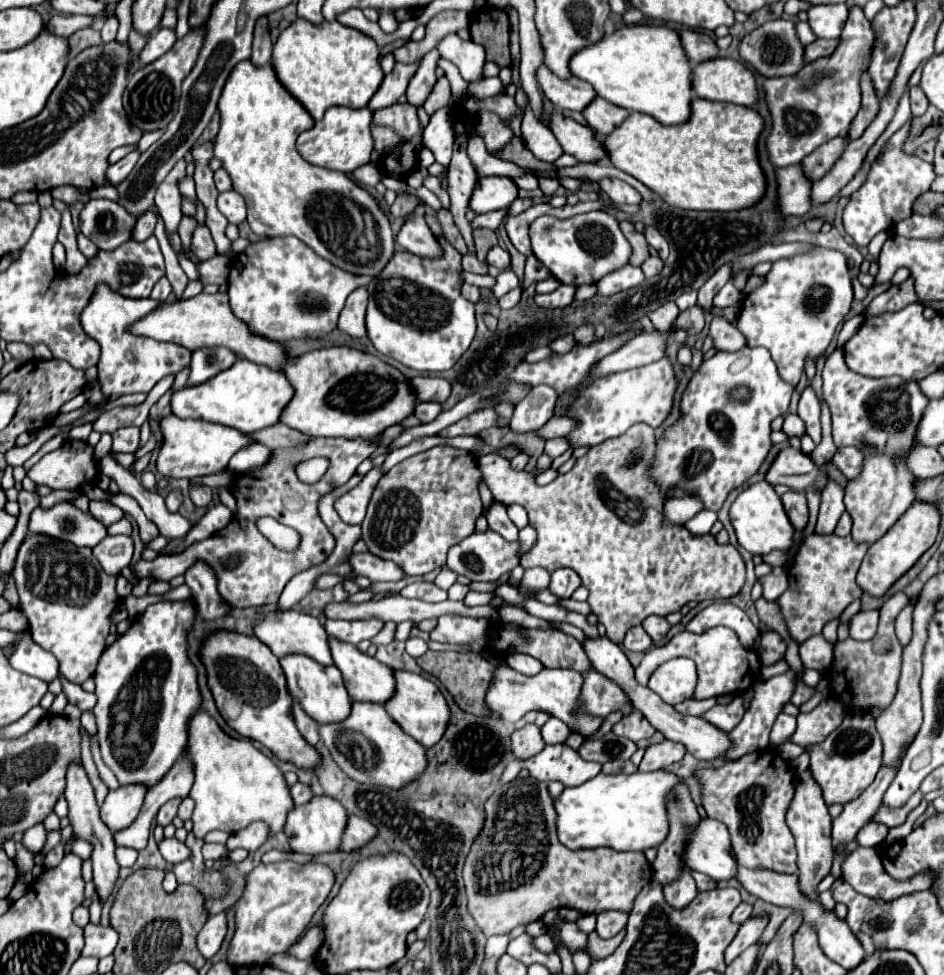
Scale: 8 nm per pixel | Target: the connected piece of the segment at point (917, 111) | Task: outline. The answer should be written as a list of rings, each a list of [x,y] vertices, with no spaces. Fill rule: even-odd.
[[[912,87],[910,89],[910,105],[912,105],[912,115],[914,117],[920,117],[920,115],[926,113],[928,101],[926,101],[926,95],[922,93],[920,87]]]

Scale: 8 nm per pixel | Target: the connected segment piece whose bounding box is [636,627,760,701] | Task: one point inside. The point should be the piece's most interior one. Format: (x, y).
(724, 665)

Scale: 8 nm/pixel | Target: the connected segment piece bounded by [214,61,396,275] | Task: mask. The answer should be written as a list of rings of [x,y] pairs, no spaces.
[[[250,61],[238,65],[238,69],[230,75],[230,81],[224,85],[218,109],[222,123],[216,135],[214,157],[224,161],[224,169],[232,177],[234,189],[246,199],[248,223],[256,235],[294,235],[312,247],[320,257],[354,275],[378,275],[386,267],[396,251],[386,211],[382,211],[378,199],[362,189],[350,175],[312,167],[302,161],[294,143],[302,131],[308,131],[314,125],[314,119],[278,83],[272,65],[266,65],[266,69],[254,69]]]

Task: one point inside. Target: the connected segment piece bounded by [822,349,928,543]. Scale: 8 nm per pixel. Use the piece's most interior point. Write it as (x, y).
(885, 413)

